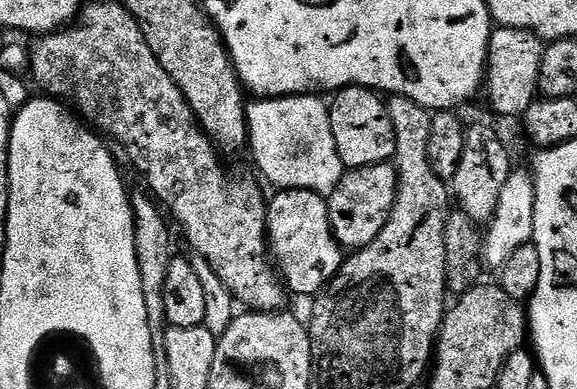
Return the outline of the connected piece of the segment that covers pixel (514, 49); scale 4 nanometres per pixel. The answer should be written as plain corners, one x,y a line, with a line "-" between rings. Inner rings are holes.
496,27
488,42
488,62
482,84
488,90
488,103
500,115
522,117
537,94
536,81
545,44
530,31
519,31
509,27

